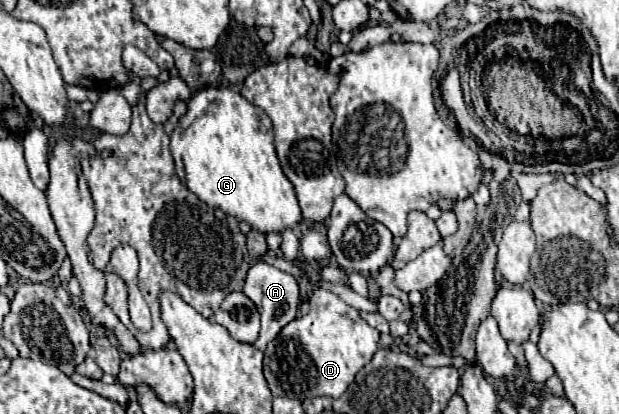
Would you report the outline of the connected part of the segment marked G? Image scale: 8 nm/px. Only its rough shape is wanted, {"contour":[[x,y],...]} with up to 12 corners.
{"contour":[[222,85],[188,99],[186,185],[262,233],[302,215],[272,121]]}

